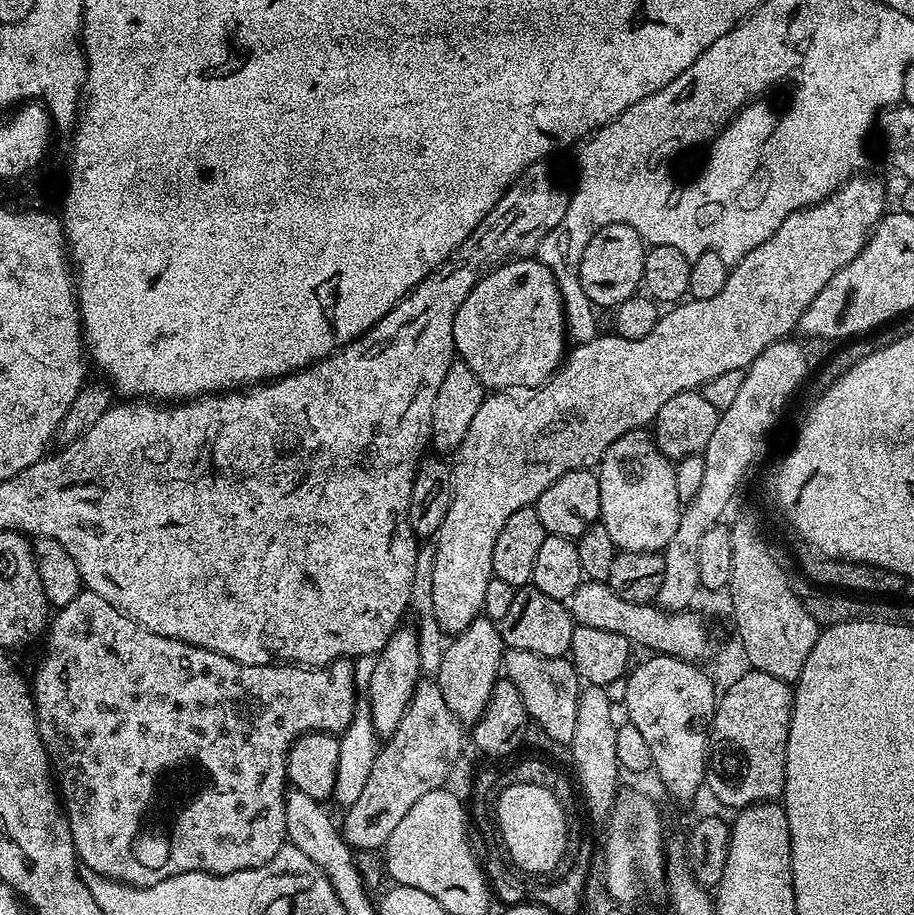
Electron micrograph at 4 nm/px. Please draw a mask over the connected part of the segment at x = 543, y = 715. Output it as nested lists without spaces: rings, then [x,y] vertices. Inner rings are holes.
[[[508,648],[502,661],[502,672],[506,679],[518,686],[518,694],[522,694],[522,702],[529,717],[544,727],[545,734],[556,744],[571,745],[582,687],[582,681],[571,659],[563,656],[539,656],[530,654],[530,650]]]

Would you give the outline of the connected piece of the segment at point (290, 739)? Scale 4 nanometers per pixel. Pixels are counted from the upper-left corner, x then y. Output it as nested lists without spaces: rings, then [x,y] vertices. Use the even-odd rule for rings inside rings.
[[[87,590],[80,591],[74,602],[66,602],[66,606],[51,617],[47,640],[48,649],[36,668],[36,677],[30,680],[30,691],[36,704],[40,741],[48,752],[64,815],[68,817],[70,834],[74,838],[76,855],[89,873],[121,884],[133,884],[136,888],[154,886],[183,872],[211,872],[214,876],[227,878],[238,870],[250,870],[270,862],[270,858],[274,858],[274,854],[278,854],[278,850],[286,844],[284,798],[288,784],[288,751],[295,740],[308,732],[343,734],[358,707],[356,672],[352,669],[351,659],[334,660],[323,668],[293,666],[288,662],[234,662],[217,652],[154,634],[135,624],[129,616],[114,610],[106,598],[98,598],[98,594]]]

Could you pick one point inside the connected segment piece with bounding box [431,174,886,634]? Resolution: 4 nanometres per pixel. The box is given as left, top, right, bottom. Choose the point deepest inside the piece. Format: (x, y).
(516, 446)

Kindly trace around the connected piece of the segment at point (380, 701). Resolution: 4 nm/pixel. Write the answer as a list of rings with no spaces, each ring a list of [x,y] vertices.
[[[401,626],[386,642],[386,646],[375,657],[376,665],[368,676],[368,701],[366,707],[372,716],[372,725],[377,737],[387,738],[393,736],[398,730],[398,722],[406,714],[416,692],[416,686],[422,679],[420,667],[420,639],[416,637],[415,627]]]

